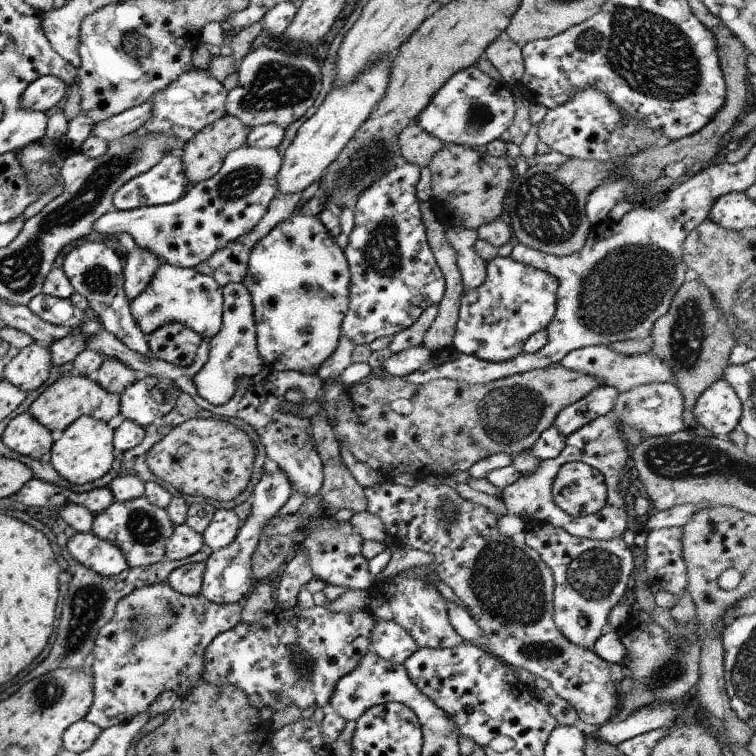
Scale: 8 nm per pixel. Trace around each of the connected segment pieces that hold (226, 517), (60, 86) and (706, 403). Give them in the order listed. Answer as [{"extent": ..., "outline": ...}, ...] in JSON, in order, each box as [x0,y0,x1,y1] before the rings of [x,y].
[{"extent":[202,509,239,552],"outline":[[[215,509],[211,522],[202,532],[202,539],[213,552],[233,542],[239,528],[239,518],[233,509]]]},{"extent":[19,76,67,112],"outline":[[[42,76],[27,85],[19,100],[23,110],[45,112],[53,105],[61,105],[67,93],[65,84],[55,76]]]},{"extent":[691,379,741,437],"outline":[[[717,379],[697,397],[691,414],[714,437],[726,437],[739,422],[741,403],[731,386]]]}]

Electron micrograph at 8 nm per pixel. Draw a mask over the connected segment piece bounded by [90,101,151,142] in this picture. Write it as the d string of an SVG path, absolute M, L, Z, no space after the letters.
M145 101L91 127L90 134L109 142L135 132L151 116L151 102Z

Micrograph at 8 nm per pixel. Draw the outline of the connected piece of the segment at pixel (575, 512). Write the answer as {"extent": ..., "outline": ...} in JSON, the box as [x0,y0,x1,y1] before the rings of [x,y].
{"extent":[550,462,605,516],"outline":[[[583,462],[562,464],[550,487],[553,504],[569,516],[589,516],[605,506],[603,475]]]}

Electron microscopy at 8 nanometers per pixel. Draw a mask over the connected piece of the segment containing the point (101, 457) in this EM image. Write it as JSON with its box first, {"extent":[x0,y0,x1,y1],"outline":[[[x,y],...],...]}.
{"extent":[49,416,115,486],"outline":[[[79,416],[62,430],[59,440],[52,441],[49,462],[53,470],[73,486],[89,484],[101,478],[111,468],[115,456],[112,448],[113,429],[108,428],[107,422],[95,420],[91,416]]]}

